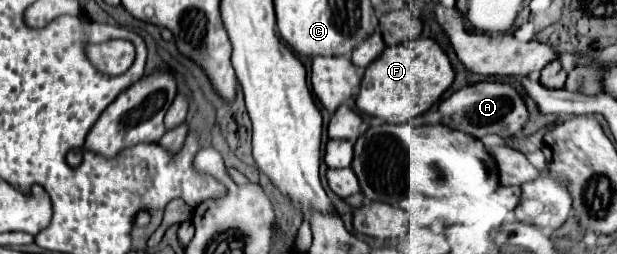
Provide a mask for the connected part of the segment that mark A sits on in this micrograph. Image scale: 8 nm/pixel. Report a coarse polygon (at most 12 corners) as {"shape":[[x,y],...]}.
{"shape":[[506,82],[460,88],[442,124],[474,138],[510,138],[528,108]]}

